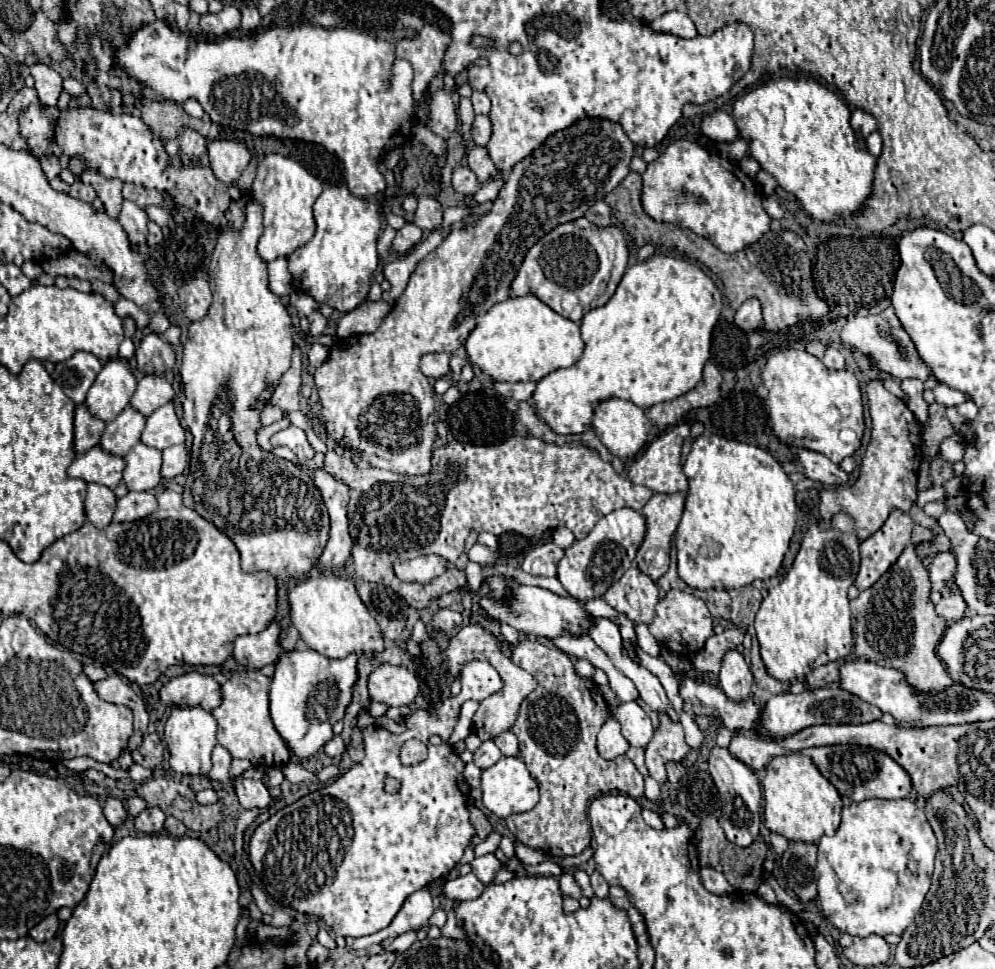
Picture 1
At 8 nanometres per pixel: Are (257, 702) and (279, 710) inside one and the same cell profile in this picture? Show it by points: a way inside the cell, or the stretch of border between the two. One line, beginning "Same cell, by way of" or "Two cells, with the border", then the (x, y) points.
Two cells, with the border (271, 678), (269, 688), (270, 717), (276, 731), (284, 739), (286, 747), (290, 749), (293, 756)

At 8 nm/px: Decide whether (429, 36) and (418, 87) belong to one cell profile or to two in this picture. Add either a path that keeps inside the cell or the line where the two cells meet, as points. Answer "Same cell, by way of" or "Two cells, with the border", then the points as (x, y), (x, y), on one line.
Same cell, by way of (431, 62)

